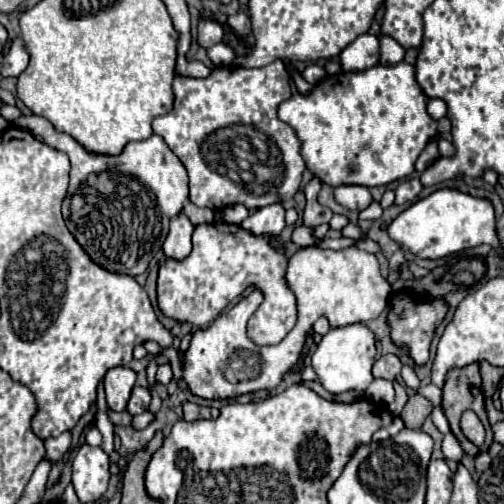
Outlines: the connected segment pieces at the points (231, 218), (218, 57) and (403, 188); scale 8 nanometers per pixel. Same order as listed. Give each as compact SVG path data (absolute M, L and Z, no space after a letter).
M234 204L234 206L226 206L222 210L222 218L228 224L240 224L244 218L248 216L248 210L242 204Z
M214 44L214 46L210 46L210 48L206 50L206 54L208 54L208 58L212 60L212 64L214 64L216 68L230 66L232 60L236 58L234 50L232 50L230 46L226 46L226 44Z
M408 178L408 180L404 180L404 182L396 188L396 200L394 200L394 204L398 204L398 206L410 204L410 202L420 194L420 190L422 190L422 184L420 184L418 178Z

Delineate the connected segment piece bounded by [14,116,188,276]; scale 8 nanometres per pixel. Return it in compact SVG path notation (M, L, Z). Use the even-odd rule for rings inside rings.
M20 116L14 124L40 136L50 148L68 154L72 168L62 216L94 264L114 274L138 276L146 272L152 262L150 252L162 248L170 220L182 212L188 200L188 172L168 144L154 134L144 142L130 142L118 156L100 156L86 152L68 134L56 132L42 116Z

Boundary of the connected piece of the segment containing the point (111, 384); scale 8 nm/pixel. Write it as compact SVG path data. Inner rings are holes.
M124 366L112 368L106 374L104 388L106 388L106 402L108 402L110 410L114 410L114 412L126 410L134 382L136 382L136 372L132 372L130 368L124 368Z

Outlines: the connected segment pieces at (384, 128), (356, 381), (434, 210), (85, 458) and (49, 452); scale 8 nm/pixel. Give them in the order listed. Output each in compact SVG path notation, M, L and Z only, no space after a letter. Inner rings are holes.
M398 62L394 66L376 64L360 72L338 72L318 82L306 96L294 92L278 106L278 118L286 122L300 140L300 152L306 168L322 184L332 188L342 184L358 184L366 188L386 186L414 172L416 158L432 136L438 134L436 122L426 112L428 98L414 78L414 66Z
M348 324L342 328L332 328L316 346L312 356L312 368L318 374L320 384L332 392L342 394L348 390L362 390L374 380L372 364L376 356L376 340L374 334L364 324Z
M450 188L436 190L424 200L414 202L398 218L394 218L394 222L388 226L388 234L400 248L424 260L438 260L460 250L476 248L480 244L494 246L498 242L492 204Z
M80 446L74 462L72 462L72 482L80 502L94 502L102 498L106 492L106 484L110 478L108 456L102 448Z
M64 432L64 434L60 434L58 438L46 438L46 440L44 440L44 448L46 448L44 460L52 462L52 464L60 462L62 456L70 450L70 440L72 440L70 432Z

